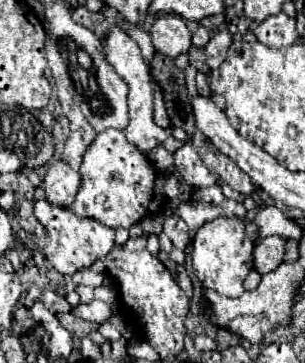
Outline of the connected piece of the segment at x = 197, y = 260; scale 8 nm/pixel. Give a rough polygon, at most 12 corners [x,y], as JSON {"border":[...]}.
{"border":[[242,219],[196,231],[192,265],[206,289],[244,291],[254,243]]}

